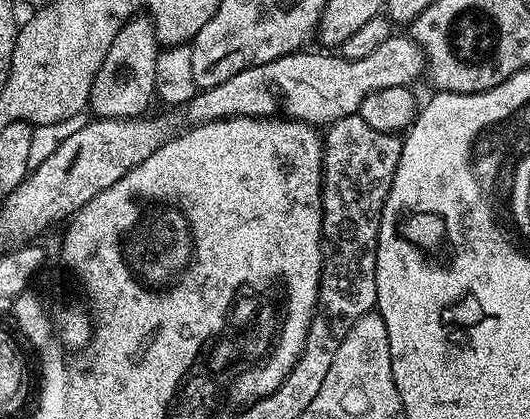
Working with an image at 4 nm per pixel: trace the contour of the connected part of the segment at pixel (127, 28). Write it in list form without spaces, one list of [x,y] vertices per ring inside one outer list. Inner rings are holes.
[[[136,16],[117,32],[105,56],[105,64],[97,72],[91,89],[89,110],[96,119],[138,118],[146,115],[151,101],[156,101],[155,84],[157,58],[161,43],[155,36],[155,26],[146,16]]]

